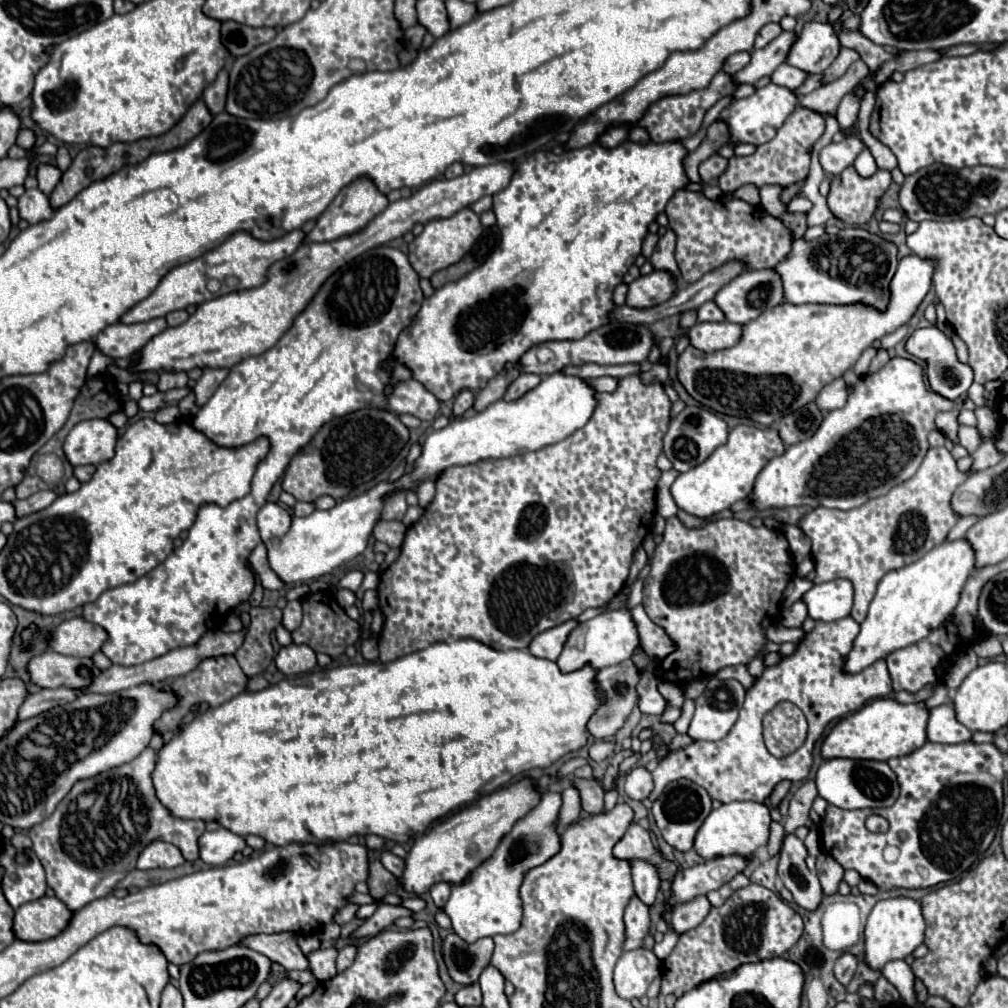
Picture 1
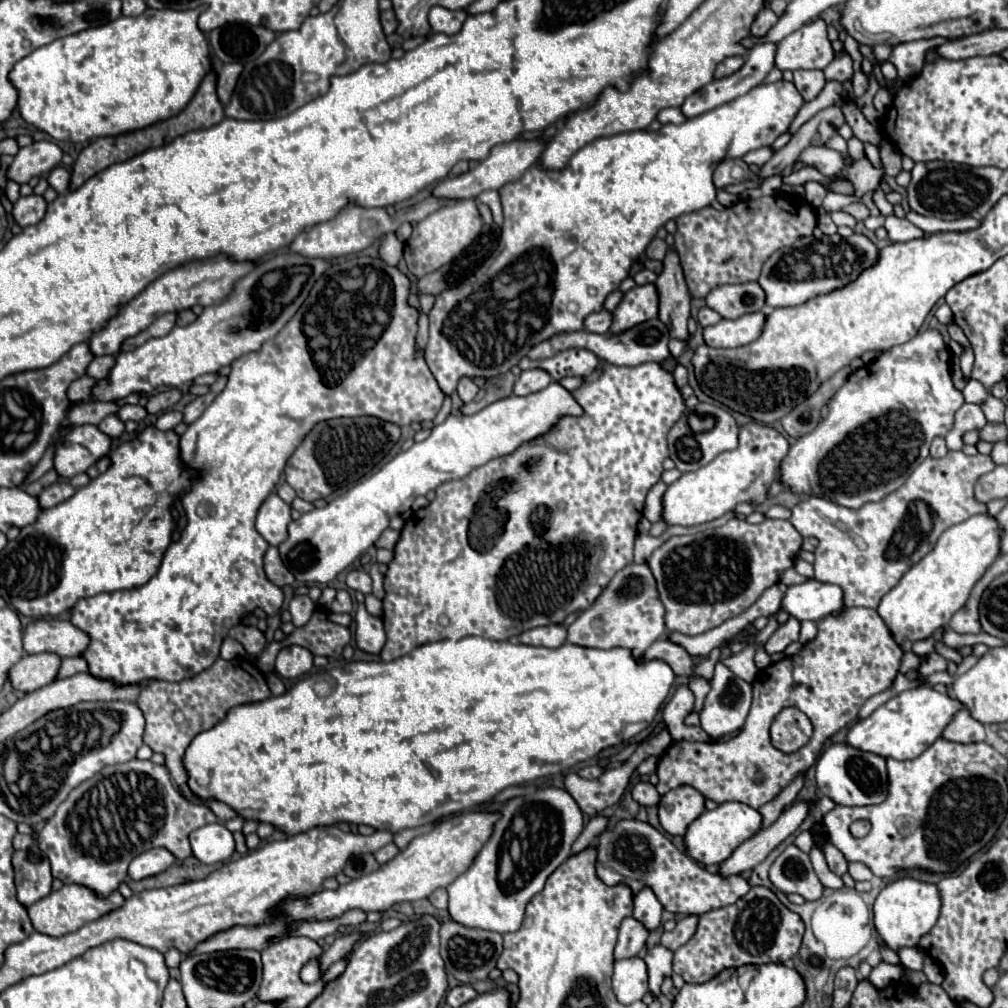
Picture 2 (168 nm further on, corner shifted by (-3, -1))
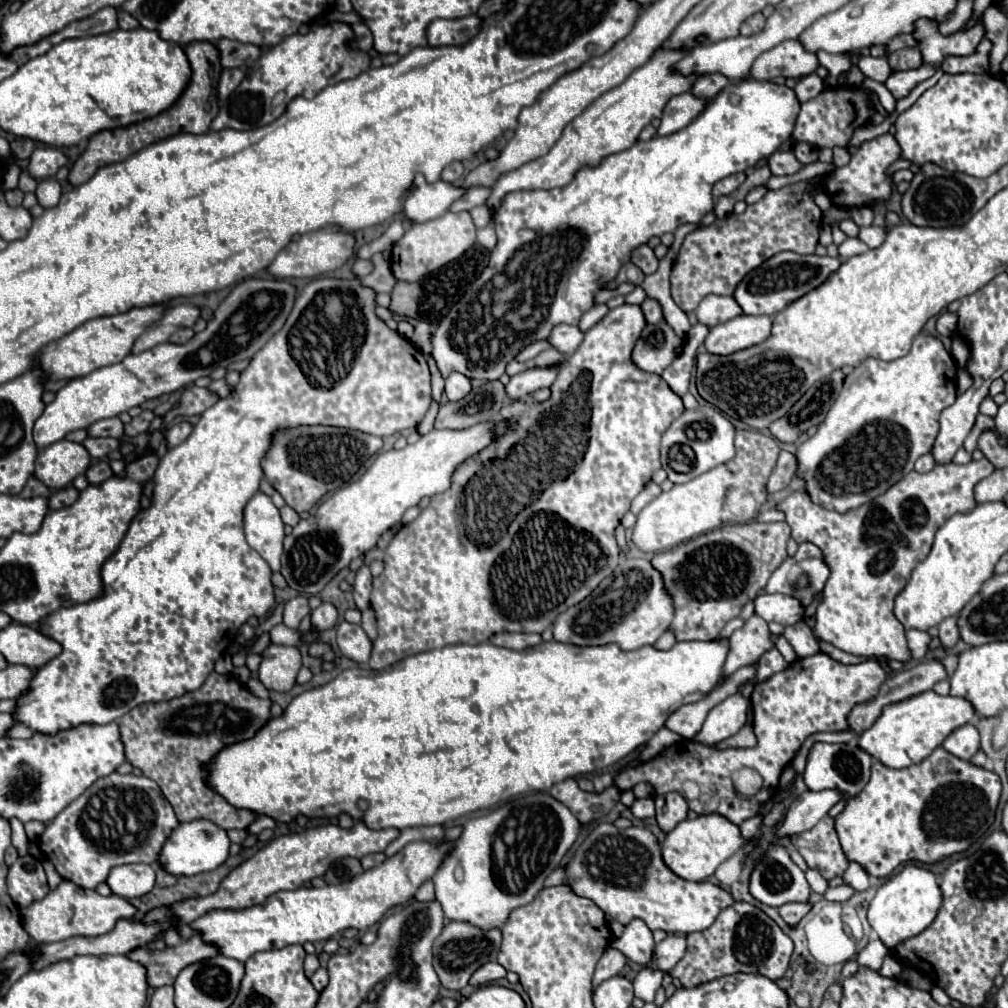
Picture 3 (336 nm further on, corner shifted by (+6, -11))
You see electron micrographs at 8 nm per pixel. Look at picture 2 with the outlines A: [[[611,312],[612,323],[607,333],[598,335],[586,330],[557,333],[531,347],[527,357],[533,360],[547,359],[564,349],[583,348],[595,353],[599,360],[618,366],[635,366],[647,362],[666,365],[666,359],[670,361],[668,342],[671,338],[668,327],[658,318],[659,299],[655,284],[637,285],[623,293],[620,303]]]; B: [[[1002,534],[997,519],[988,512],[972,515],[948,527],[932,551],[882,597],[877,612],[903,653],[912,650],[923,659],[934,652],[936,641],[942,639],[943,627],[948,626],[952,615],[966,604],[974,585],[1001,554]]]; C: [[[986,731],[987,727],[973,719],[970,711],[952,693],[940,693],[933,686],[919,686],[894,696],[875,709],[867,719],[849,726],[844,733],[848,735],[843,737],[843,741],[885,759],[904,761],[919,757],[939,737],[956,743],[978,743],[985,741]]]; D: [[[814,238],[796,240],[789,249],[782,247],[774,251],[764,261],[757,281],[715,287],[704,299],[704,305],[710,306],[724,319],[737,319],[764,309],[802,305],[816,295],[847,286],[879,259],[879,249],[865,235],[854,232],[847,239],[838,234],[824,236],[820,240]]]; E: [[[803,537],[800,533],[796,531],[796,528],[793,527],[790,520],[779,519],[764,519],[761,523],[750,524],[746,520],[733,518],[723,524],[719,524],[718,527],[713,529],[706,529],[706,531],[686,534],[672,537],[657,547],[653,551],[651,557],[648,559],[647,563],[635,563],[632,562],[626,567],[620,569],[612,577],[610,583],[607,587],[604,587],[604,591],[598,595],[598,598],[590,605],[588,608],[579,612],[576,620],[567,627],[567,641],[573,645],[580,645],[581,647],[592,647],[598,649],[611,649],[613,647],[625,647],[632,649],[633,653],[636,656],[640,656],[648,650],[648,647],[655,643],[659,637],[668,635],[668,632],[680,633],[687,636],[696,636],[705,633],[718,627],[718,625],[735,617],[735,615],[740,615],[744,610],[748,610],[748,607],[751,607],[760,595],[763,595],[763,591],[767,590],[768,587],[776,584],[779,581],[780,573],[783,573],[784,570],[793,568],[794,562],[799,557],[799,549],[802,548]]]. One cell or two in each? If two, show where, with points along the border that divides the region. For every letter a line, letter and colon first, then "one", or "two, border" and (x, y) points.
A: two, border (657, 318), (644, 320), (618, 334), (607, 333)
B: two, border (942, 628), (935, 630), (923, 639), (920, 638), (915, 641), (911, 649)
C: two, border (964, 708), (961, 708), (953, 716), (943, 729), (941, 736)
D: two, border (757, 281), (764, 294), (765, 308)
E: two, border (647, 563), (655, 578), (657, 593), (665, 611), (664, 624), (668, 631)

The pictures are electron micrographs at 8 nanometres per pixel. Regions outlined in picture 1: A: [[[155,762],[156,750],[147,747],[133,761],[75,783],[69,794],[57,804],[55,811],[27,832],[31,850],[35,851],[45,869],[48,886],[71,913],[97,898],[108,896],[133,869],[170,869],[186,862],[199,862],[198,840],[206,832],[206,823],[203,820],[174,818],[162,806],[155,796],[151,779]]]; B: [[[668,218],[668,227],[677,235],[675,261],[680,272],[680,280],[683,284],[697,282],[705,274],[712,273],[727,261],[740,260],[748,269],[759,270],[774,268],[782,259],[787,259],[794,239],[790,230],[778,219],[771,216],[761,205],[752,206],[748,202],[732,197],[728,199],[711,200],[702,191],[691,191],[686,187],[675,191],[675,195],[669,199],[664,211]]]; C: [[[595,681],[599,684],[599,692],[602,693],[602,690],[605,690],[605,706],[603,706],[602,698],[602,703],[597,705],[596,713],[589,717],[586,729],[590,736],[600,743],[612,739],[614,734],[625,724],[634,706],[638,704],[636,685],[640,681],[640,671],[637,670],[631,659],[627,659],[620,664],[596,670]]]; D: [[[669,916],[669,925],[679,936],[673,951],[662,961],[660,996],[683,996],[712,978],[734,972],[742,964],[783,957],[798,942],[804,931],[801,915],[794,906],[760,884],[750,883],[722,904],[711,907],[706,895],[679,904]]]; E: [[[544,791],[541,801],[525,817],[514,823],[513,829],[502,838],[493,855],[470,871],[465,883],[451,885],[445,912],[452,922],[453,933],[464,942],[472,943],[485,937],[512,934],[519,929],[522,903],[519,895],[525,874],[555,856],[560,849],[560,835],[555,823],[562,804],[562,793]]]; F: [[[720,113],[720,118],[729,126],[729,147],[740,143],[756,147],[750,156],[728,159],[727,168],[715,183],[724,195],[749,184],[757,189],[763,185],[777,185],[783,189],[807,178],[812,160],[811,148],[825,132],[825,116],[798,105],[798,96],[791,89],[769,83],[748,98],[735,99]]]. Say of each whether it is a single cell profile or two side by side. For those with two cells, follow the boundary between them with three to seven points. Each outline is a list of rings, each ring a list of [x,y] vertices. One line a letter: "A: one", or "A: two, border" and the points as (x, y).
A: two, border (187, 861), (172, 843), (156, 840), (151, 841), (140, 852), (136, 859), (136, 868)
B: one
C: one
D: two, border (712, 907), (695, 927), (680, 934)
E: one
F: two, border (798, 105), (776, 129), (770, 139), (755, 146)

